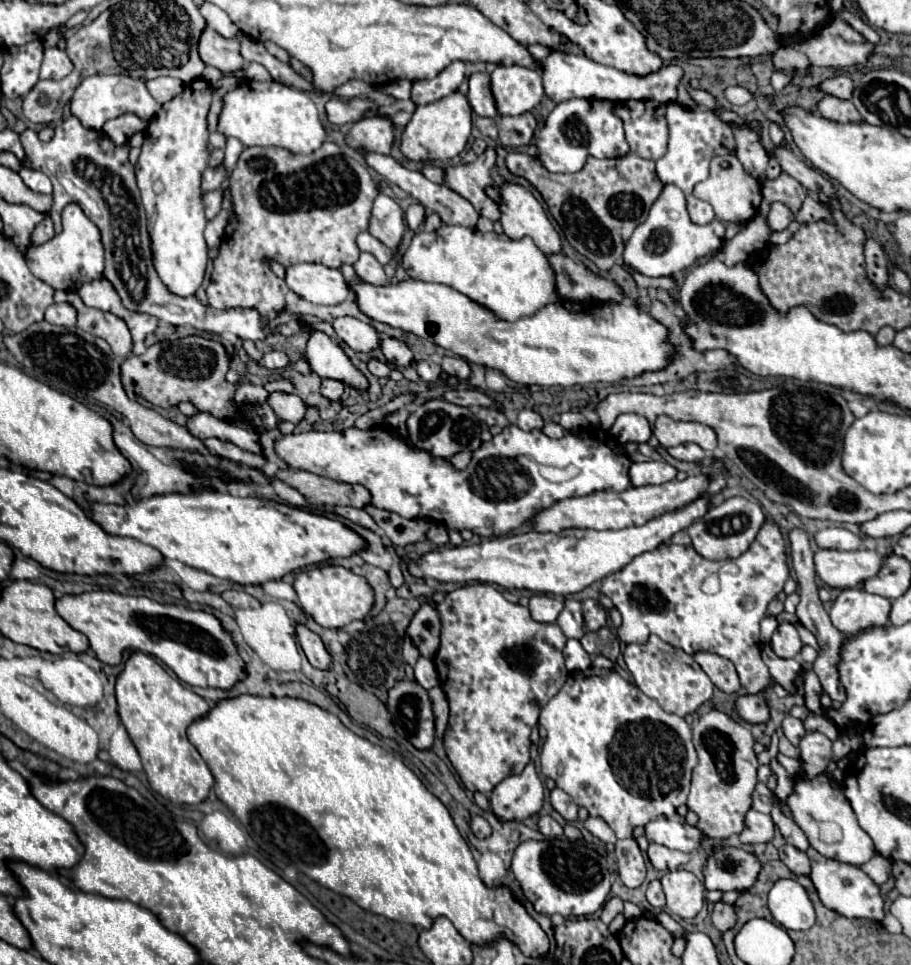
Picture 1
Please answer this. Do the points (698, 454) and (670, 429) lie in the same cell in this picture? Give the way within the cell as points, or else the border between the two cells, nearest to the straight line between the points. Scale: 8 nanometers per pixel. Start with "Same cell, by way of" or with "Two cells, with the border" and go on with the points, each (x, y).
Two cells, with the border (667, 449), (673, 446), (680, 446), (681, 444), (695, 443), (698, 444), (704, 451), (706, 451), (708, 455)

